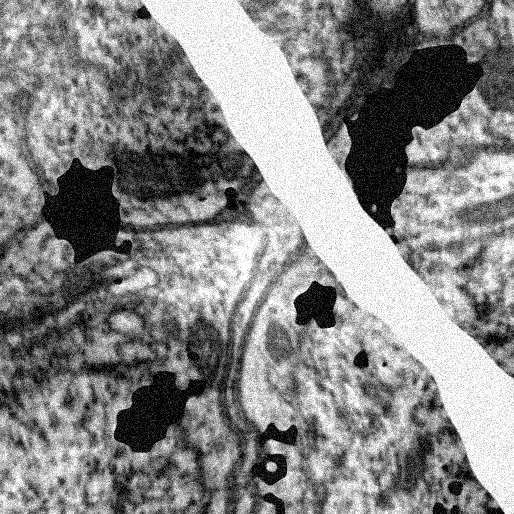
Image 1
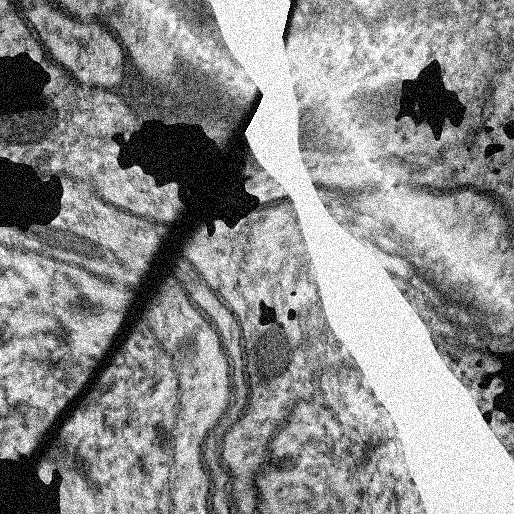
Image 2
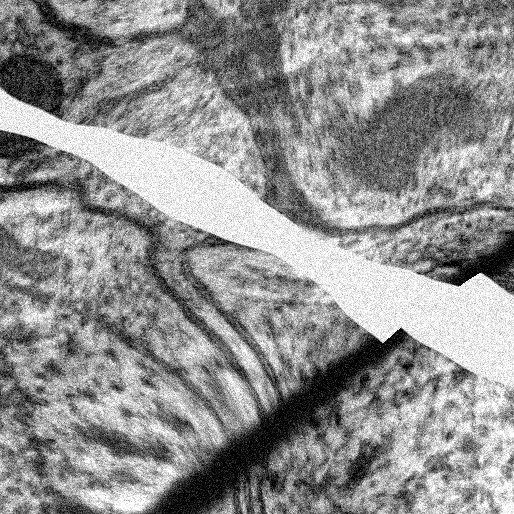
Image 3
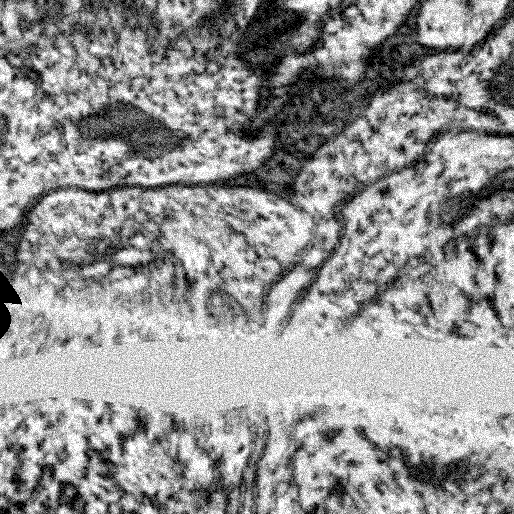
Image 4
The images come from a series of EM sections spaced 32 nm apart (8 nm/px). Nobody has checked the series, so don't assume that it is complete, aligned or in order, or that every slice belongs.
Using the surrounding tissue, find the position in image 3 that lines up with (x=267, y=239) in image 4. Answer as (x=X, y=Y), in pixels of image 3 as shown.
(x=250, y=290)

